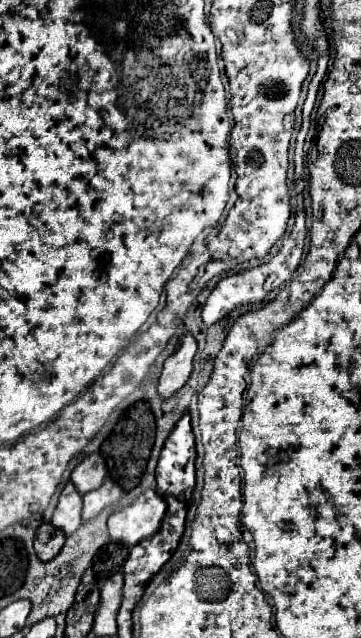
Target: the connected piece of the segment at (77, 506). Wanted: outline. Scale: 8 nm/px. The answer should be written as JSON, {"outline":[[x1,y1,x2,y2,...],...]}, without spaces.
{"outline":[[69,481,63,489,63,493,59,495,59,503,55,507,51,525,61,529,65,535,71,535,77,531,77,527,81,525,81,507,83,507,83,499,77,493,77,489,73,487,73,483]]}

